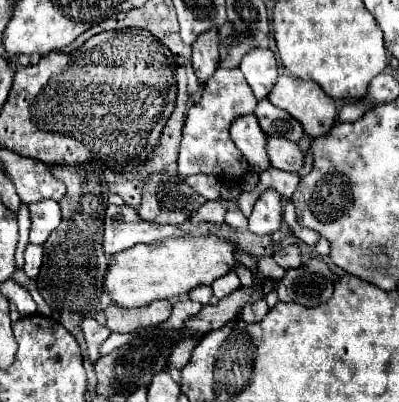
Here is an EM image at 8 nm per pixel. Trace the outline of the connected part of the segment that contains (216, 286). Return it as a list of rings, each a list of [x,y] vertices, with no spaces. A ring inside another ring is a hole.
[[[234,271],[226,273],[224,277],[220,277],[220,279],[216,279],[216,281],[212,283],[212,289],[214,289],[214,297],[216,297],[216,299],[226,297],[226,295],[232,293],[236,287],[240,287],[240,281],[238,281],[238,277],[234,275]]]

